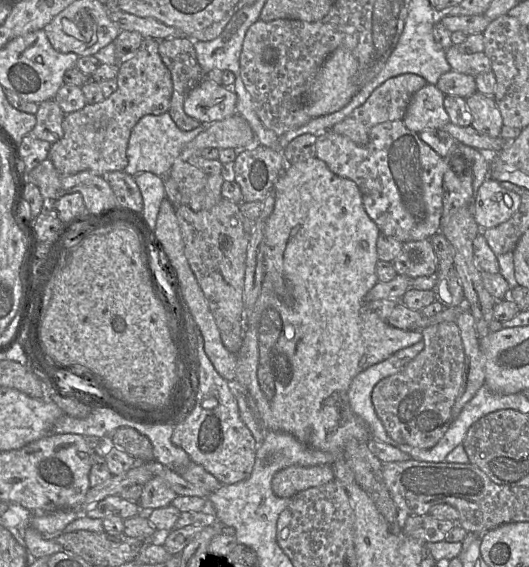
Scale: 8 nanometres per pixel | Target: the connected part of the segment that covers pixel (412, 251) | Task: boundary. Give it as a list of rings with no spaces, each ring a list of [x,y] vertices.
[[[429,239],[403,243],[401,253],[392,264],[397,275],[405,275],[413,279],[437,274],[437,258]]]

